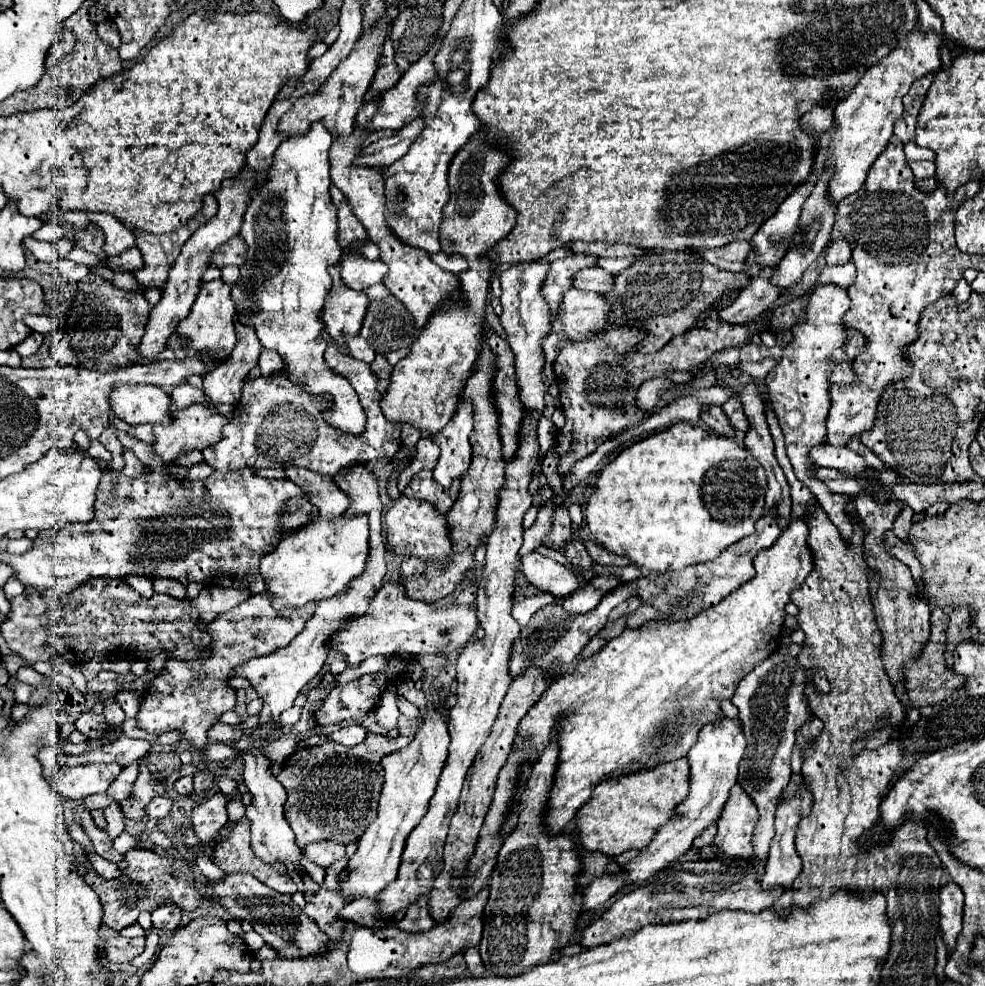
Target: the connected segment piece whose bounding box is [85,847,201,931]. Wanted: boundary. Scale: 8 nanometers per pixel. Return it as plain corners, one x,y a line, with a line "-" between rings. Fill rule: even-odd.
175,847
169,849
167,857
161,857
161,855
157,855
153,851
145,851
145,849
131,849
125,855
125,859
119,863
119,869
125,875
117,881
101,879
91,871
89,863
85,863
85,865
89,867
89,873
85,875
85,883
99,895
101,905
103,905
103,923
107,927
111,927
113,931
121,931
123,927
133,925
141,911
151,913
157,907
167,905
167,903
175,903
181,909
193,911
193,909
197,909
197,905
201,901
197,887
193,883
193,873
189,871
185,857

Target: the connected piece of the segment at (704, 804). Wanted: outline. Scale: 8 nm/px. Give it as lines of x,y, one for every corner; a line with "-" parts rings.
721,719
713,725
705,725
699,731
699,741
691,747
687,761
689,761
689,795
687,799
677,807
677,815
665,825
657,829
657,835
651,839
651,843
639,851
637,857
627,861
621,869
621,873
609,877
603,875
599,879
593,879
589,885
581,887
581,911
597,911
609,901
621,887
631,885
631,883
641,883
655,875
657,871
665,869
669,863
677,861
693,843
697,835
701,835
711,823
719,819
721,807
725,799
729,797
731,787
737,783
737,771
739,771
739,761
743,759
745,751
745,737
741,733
741,723
739,719

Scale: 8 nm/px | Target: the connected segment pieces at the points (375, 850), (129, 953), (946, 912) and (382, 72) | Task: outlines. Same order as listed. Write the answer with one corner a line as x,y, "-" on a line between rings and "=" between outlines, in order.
439,691
439,697
441,697
441,707
437,707
437,709
433,709
433,711
425,711
423,713
423,725
417,729
417,733
415,733
415,739
407,745
407,747
403,747
403,749
399,749
399,751
395,751
395,753
391,753
391,755
387,755
387,757
383,757
381,759
381,765
383,765
383,789
381,789
381,797
379,797
379,807
377,807
377,819
367,827
367,831
361,835
361,839
359,839
359,849
355,851
355,855
349,859
349,865
347,865
347,869
349,869
349,879
347,881
343,881
343,883
339,883
341,885
341,891
329,891
329,889
325,889
325,887
321,887
317,893
315,893
315,897
313,897
313,901
311,903
307,903
305,905
305,915
309,915
315,923
317,923
317,927
323,931
323,933
327,933
331,939
341,939
341,935
343,935
343,931
345,931
345,927
347,927
347,923
345,921
341,921
341,919
337,919
337,913
339,913
339,909
343,909
351,899
357,899
357,897
377,897
383,889
385,889
385,885
389,885
389,883
393,883
395,879
397,879
397,871
399,871
399,863
401,863
401,853
403,853
403,847
405,847
405,841
407,841
407,837
409,837
409,833
413,831
413,827
417,827
417,823
423,819
423,815
425,815
425,811
427,811
427,807
429,807
429,799
433,797
433,793
435,793
435,785
437,785
437,779
439,779
439,775
441,775
441,769
443,769
443,765
445,765
445,759
447,759
447,749
449,749
449,731
447,731
447,715
449,715
449,709
455,705
455,695
453,693
447,693
447,691
=
113,935
103,943
103,953
113,963
129,963
143,951
143,941
145,941
143,937
127,939
121,935
=
949,883
941,889
939,915
941,915
943,943
947,945
947,951
953,953
955,941
957,941
957,935
959,935
961,923
963,923
963,895
955,883
=
389,37
385,39
385,47
383,47
383,53
381,53
381,61
379,61
379,69
377,69
377,75
369,87
369,91
365,93
365,103
369,99
375,99
379,97
383,91
387,91
389,87
395,87
397,81
401,79
401,71
393,59
393,49
391,49
391,41

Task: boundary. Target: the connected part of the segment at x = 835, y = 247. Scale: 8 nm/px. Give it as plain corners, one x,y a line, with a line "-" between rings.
833,239
825,253
827,265
839,265
847,263
851,259
851,243
847,239

